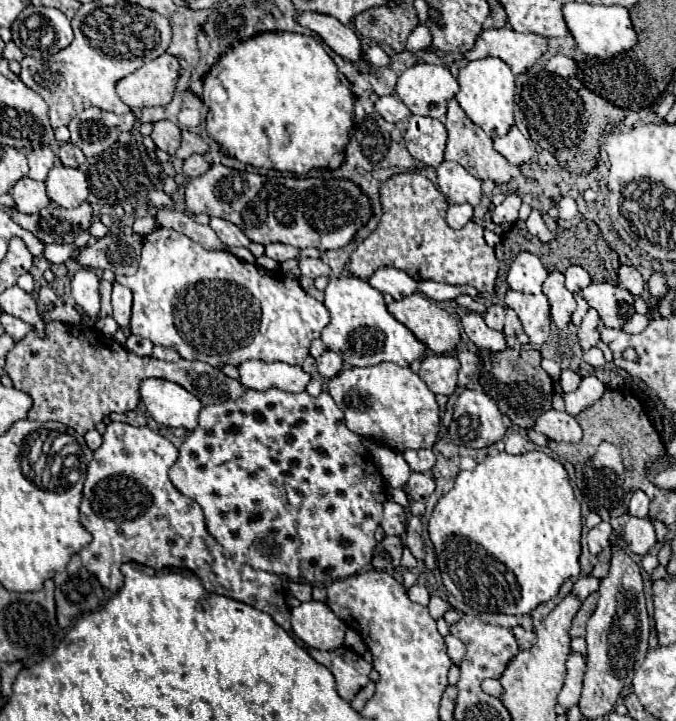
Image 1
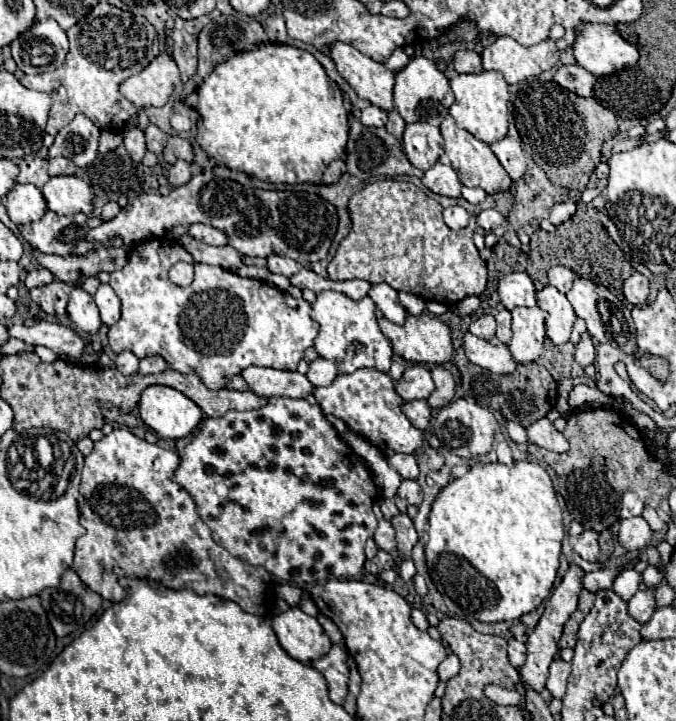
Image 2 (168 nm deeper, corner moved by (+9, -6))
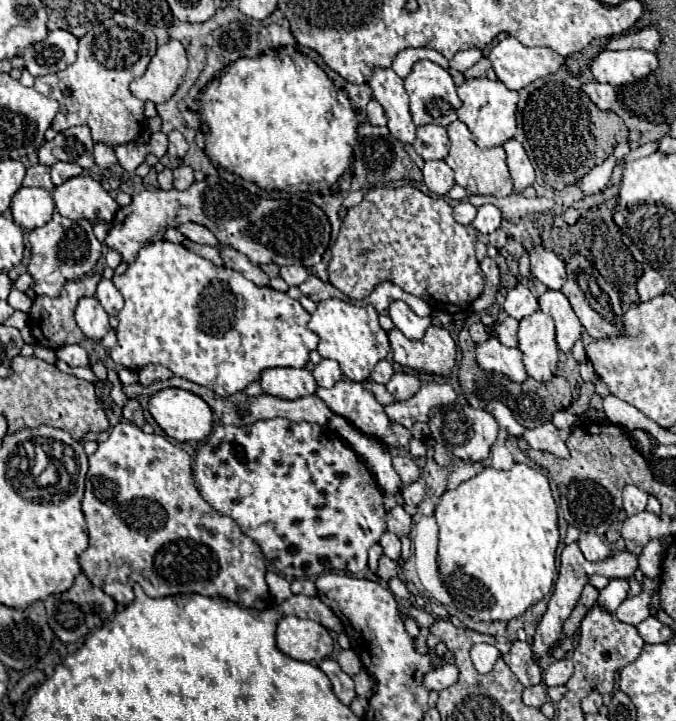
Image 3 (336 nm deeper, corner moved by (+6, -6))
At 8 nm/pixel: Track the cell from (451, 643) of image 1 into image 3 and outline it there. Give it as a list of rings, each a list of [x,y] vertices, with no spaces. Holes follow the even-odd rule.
[[[446,663],[434,671],[430,671],[428,675],[424,675],[424,685],[430,689],[430,691],[442,691],[446,687],[450,687],[452,683],[456,683],[460,671],[456,665],[452,663]]]

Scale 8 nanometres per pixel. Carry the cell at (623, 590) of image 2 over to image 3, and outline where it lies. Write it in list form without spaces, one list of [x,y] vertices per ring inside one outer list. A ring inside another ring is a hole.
[[[610,579],[608,587],[604,587],[600,591],[598,601],[604,607],[608,607],[608,611],[616,611],[616,607],[628,597],[628,589],[630,589],[630,585],[626,579]]]

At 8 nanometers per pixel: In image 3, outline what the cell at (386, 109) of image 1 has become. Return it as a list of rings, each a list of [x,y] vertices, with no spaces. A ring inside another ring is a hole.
[[[370,101],[368,103],[368,121],[370,121],[370,125],[378,125],[378,127],[386,127],[387,125],[387,117],[384,115],[384,109],[382,109],[382,105],[378,103],[378,101]]]

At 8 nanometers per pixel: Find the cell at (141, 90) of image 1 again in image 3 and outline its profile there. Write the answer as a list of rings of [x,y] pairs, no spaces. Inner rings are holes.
[[[170,39],[166,45],[158,47],[146,73],[130,83],[130,91],[142,101],[164,103],[176,93],[176,89],[184,81],[186,67],[188,59],[182,43]]]

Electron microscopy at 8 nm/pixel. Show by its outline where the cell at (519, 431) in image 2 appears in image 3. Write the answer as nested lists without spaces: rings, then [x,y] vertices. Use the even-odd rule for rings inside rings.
[[[488,401],[488,407],[490,407],[492,415],[496,417],[496,421],[500,423],[500,427],[504,427],[510,435],[514,435],[514,437],[522,437],[524,435],[526,429],[512,417],[510,409],[504,403],[500,403],[500,401]]]

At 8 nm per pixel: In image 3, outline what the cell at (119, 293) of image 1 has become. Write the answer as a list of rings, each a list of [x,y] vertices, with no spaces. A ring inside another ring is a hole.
[[[102,279],[98,283],[98,289],[96,289],[96,299],[100,301],[100,305],[104,307],[104,311],[110,315],[110,317],[116,317],[120,313],[120,309],[124,307],[124,299],[120,295],[120,291],[114,287],[112,281],[108,279]]]

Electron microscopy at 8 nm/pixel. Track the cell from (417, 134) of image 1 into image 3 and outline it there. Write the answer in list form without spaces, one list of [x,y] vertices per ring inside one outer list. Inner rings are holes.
[[[422,125],[422,127],[418,127],[414,149],[424,161],[444,159],[450,151],[450,141],[448,141],[446,129],[440,127],[440,125]]]

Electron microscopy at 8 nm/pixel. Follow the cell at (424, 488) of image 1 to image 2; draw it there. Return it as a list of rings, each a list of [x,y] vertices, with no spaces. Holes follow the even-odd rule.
[[[403,481],[397,495],[399,495],[403,501],[407,501],[407,503],[411,503],[411,505],[417,505],[417,507],[419,507],[421,501],[423,501],[423,489],[421,489],[421,485],[419,485],[417,481]]]

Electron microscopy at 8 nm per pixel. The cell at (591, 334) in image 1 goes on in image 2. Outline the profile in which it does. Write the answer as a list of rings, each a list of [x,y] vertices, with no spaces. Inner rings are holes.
[[[583,335],[581,343],[575,347],[575,361],[585,369],[587,365],[593,365],[595,363],[595,347],[593,347],[593,341],[587,335]]]

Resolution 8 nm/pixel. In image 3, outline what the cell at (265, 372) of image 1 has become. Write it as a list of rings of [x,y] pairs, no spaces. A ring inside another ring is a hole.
[[[272,367],[262,371],[260,387],[264,393],[280,399],[300,399],[306,395],[314,395],[316,381],[308,369]]]

